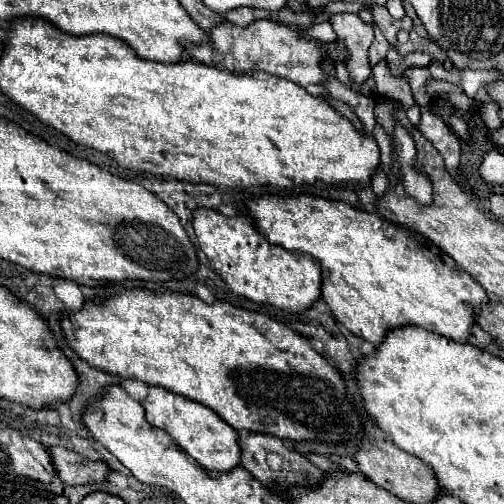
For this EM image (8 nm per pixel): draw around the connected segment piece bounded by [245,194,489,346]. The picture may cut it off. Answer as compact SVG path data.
M263 196L247 200L247 212L253 216L255 228L273 244L289 252L305 252L319 260L323 270L323 300L331 306L335 318L355 336L379 346L389 330L401 326L423 326L429 332L441 334L455 342L467 342L475 326L477 310L489 302L489 296L479 282L459 270L455 260L441 254L441 250L421 234L401 228L377 214L363 212L345 202L325 200L319 196Z

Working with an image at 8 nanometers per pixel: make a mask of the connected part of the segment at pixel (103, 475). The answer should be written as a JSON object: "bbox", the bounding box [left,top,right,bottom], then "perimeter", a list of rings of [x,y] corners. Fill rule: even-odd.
{"bbox":[51,446,111,486],"perimeter":[[[59,446],[51,454],[53,454],[53,466],[57,468],[57,476],[69,486],[101,484],[101,482],[107,482],[107,474],[111,472],[105,460],[95,462]]]}

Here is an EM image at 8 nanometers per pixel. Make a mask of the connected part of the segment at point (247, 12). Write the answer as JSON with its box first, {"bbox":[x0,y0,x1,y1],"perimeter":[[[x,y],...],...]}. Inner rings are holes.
{"bbox":[225,8,257,26],"perimeter":[[[235,8],[233,12],[225,14],[225,20],[231,22],[231,24],[235,24],[235,26],[247,26],[247,24],[251,24],[251,22],[257,20],[255,14],[257,12],[253,8]]]}

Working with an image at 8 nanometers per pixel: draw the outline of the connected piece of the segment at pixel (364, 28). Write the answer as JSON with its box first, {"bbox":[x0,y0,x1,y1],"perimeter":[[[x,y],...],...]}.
{"bbox":[331,14,373,84],"perimeter":[[[335,14],[331,16],[331,26],[337,34],[337,40],[341,40],[351,52],[347,70],[357,84],[365,82],[371,74],[367,52],[373,42],[373,26],[363,22],[357,14]]]}

